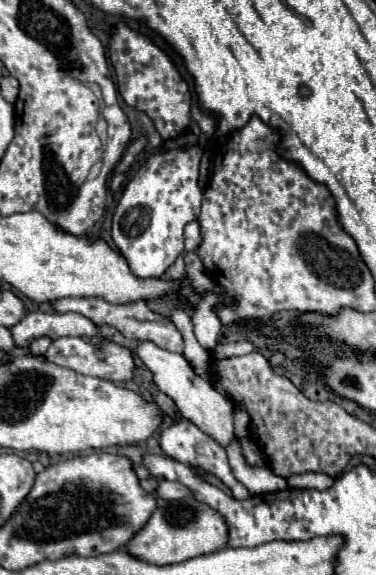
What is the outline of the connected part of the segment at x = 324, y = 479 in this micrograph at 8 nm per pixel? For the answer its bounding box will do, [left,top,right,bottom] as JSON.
[287,472,333,490]

